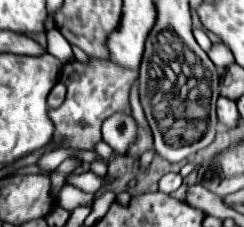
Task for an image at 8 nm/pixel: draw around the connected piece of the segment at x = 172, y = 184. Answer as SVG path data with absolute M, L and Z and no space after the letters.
M164 174L162 180L160 180L160 192L170 194L170 192L178 190L180 184L182 184L182 176L180 174Z

